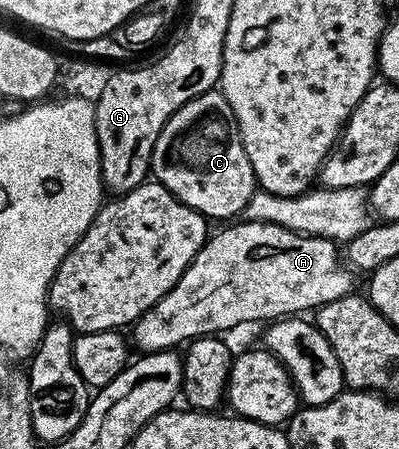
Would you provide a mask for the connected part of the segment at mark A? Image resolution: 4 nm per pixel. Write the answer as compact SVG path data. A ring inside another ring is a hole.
M239 220L234 224L227 224L224 230L219 230L210 235L207 243L197 252L197 256L193 256L193 260L189 264L189 268L185 268L185 272L181 276L181 280L177 280L177 284L173 284L173 288L169 292L165 292L165 296L161 296L161 300L157 300L157 304L153 304L153 308L149 308L141 317L134 322L129 330L129 338L139 352L143 354L155 354L158 350L175 350L184 344L204 336L219 336L224 332L222 330L231 330L234 326L239 326L242 322L263 322L270 323L272 320L278 320L288 316L299 316L303 310L318 311L319 307L329 304L333 300L341 300L347 294L352 293L356 289L352 271L335 255L337 249L336 243L330 238L322 238L321 236L313 236L312 234L298 234L284 226L277 224L269 224L268 222L248 222Z

